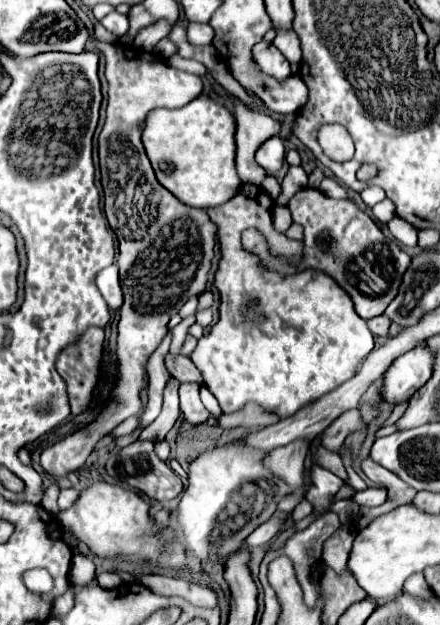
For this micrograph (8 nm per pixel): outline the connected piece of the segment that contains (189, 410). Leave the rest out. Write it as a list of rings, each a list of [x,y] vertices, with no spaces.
[[[180,384],[180,410],[190,424],[200,424],[208,418],[208,410],[200,402],[198,384]]]

